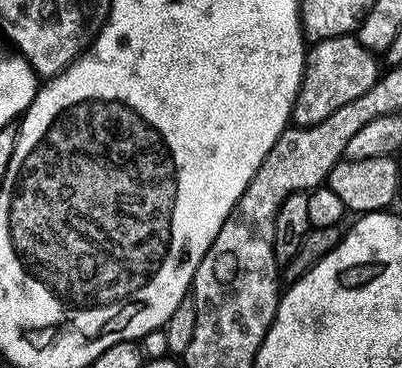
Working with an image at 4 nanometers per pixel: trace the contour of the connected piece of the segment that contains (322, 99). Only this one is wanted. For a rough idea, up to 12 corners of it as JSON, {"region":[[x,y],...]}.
{"region":[[357,37],[308,54],[293,117],[315,126],[372,92],[379,55]]}

